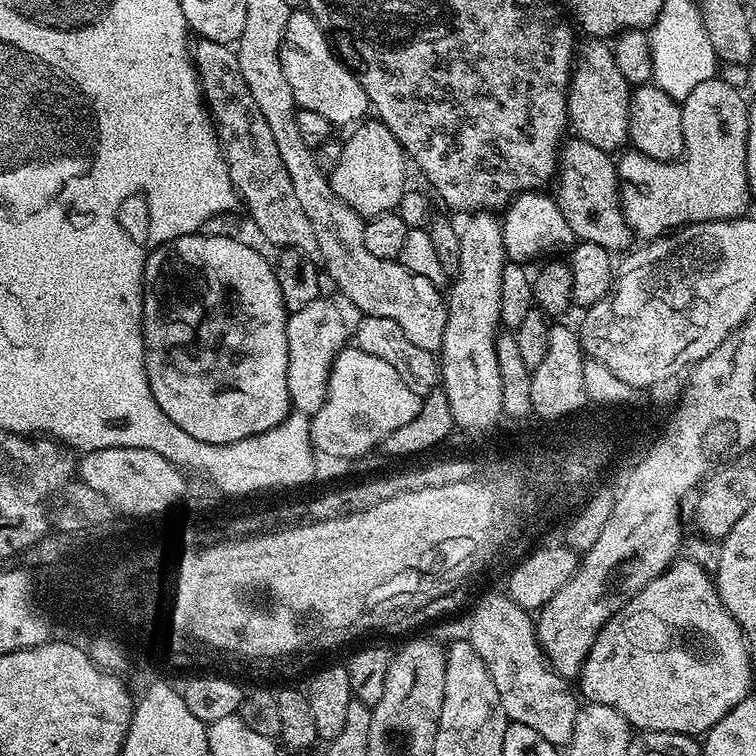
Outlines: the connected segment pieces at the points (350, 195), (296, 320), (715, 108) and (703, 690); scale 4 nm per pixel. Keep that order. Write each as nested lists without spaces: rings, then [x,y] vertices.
[[[365,118],[349,132],[352,133],[341,146],[340,157],[337,158],[332,172],[330,168],[334,194],[365,218],[397,211],[402,202],[402,194],[409,187],[410,164],[404,147],[378,118]]]
[[[327,298],[310,302],[302,310],[291,313],[286,326],[286,346],[288,347],[288,365],[286,366],[286,386],[290,390],[292,408],[312,417],[322,406],[328,392],[328,373],[336,355],[346,346],[350,328],[344,325],[344,316]]]
[[[713,78],[702,82],[699,86],[694,86],[694,90],[682,102],[682,126],[684,127],[684,150],[686,155],[678,160],[655,160],[646,154],[635,150],[628,150],[623,153],[624,157],[617,159],[616,175],[620,178],[620,209],[623,210],[624,216],[628,219],[628,227],[641,241],[647,242],[655,240],[657,236],[663,236],[669,230],[679,229],[681,226],[689,224],[701,224],[707,220],[739,220],[745,215],[748,208],[750,193],[747,184],[746,172],[746,150],[747,150],[747,118],[748,103],[745,93],[741,89],[727,83],[724,78]]]
[[[691,558],[677,559],[671,568],[667,568],[662,575],[654,578],[654,582],[647,584],[641,592],[631,593],[625,600],[628,601],[621,606],[620,613],[617,616],[616,613],[609,615],[607,622],[600,627],[594,646],[590,646],[590,654],[580,671],[578,692],[587,703],[610,706],[614,710],[618,710],[618,714],[622,714],[622,718],[626,718],[629,725],[636,730],[677,732],[699,737],[701,734],[709,732],[732,707],[742,702],[753,691],[752,668],[754,668],[754,661],[748,656],[748,645],[744,643],[744,632],[738,626],[738,622],[734,622],[734,618],[728,613],[726,606],[722,606],[720,595],[716,589],[716,581],[703,564]]]

